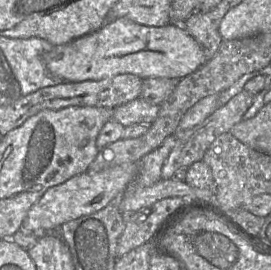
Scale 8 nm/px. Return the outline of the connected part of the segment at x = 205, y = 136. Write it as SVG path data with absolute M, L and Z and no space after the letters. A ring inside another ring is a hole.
M243 90L233 96L227 103L219 106L201 123L187 130L179 130L178 128L173 134L177 138L176 145L162 166L161 179L167 180L172 178L178 169L189 167L194 162L202 160L210 145L219 135L230 132L235 124L243 120L243 115L252 105L254 98L255 95Z

